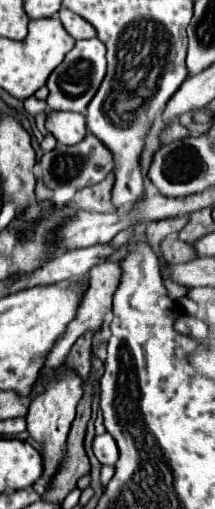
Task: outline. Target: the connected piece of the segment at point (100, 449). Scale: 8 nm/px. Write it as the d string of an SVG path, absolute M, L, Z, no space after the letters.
M108 432L94 438L94 454L100 460L100 464L110 464L110 466L114 466L120 456L116 440Z

